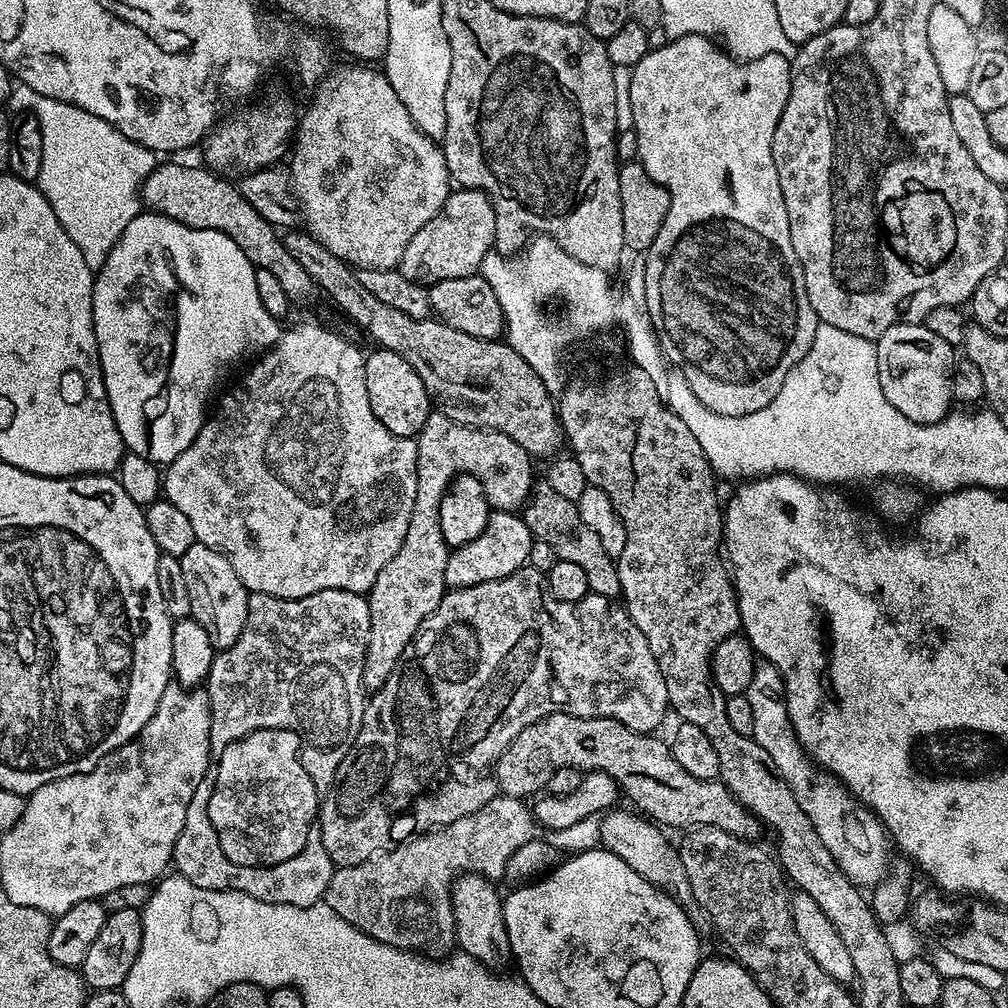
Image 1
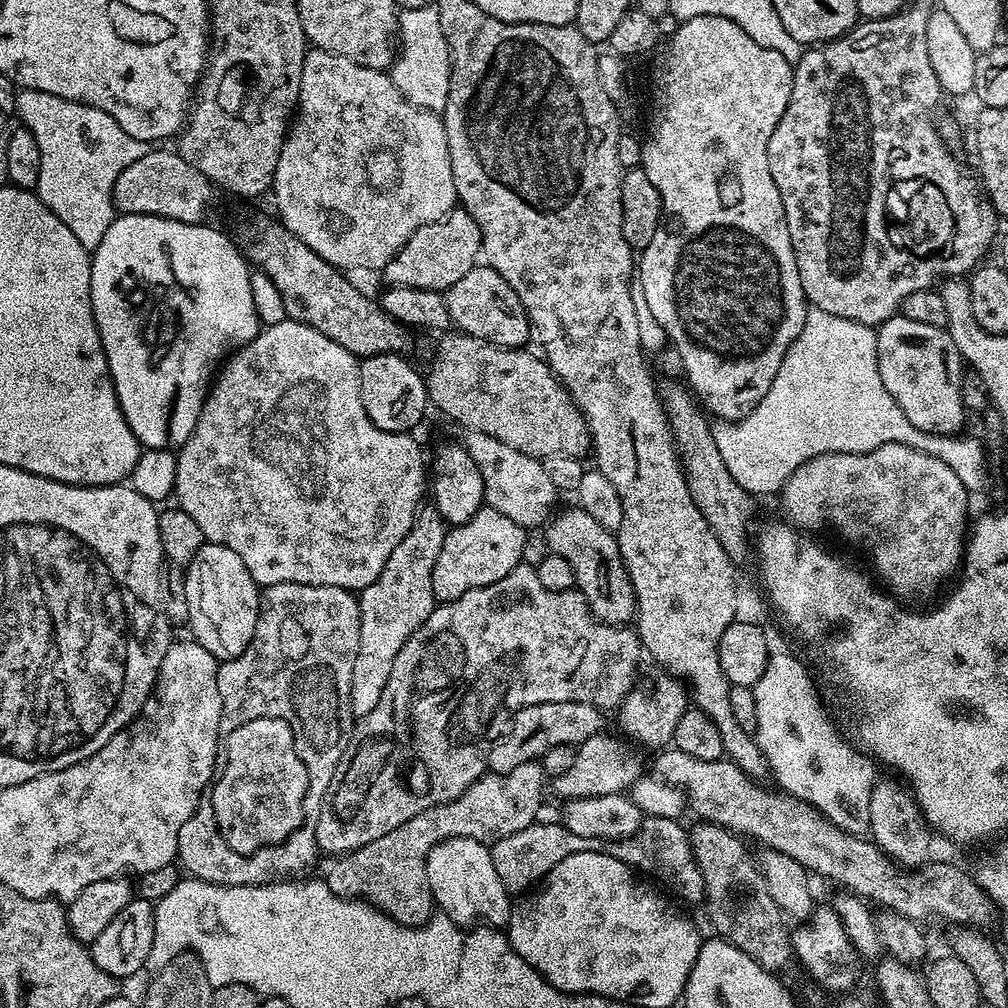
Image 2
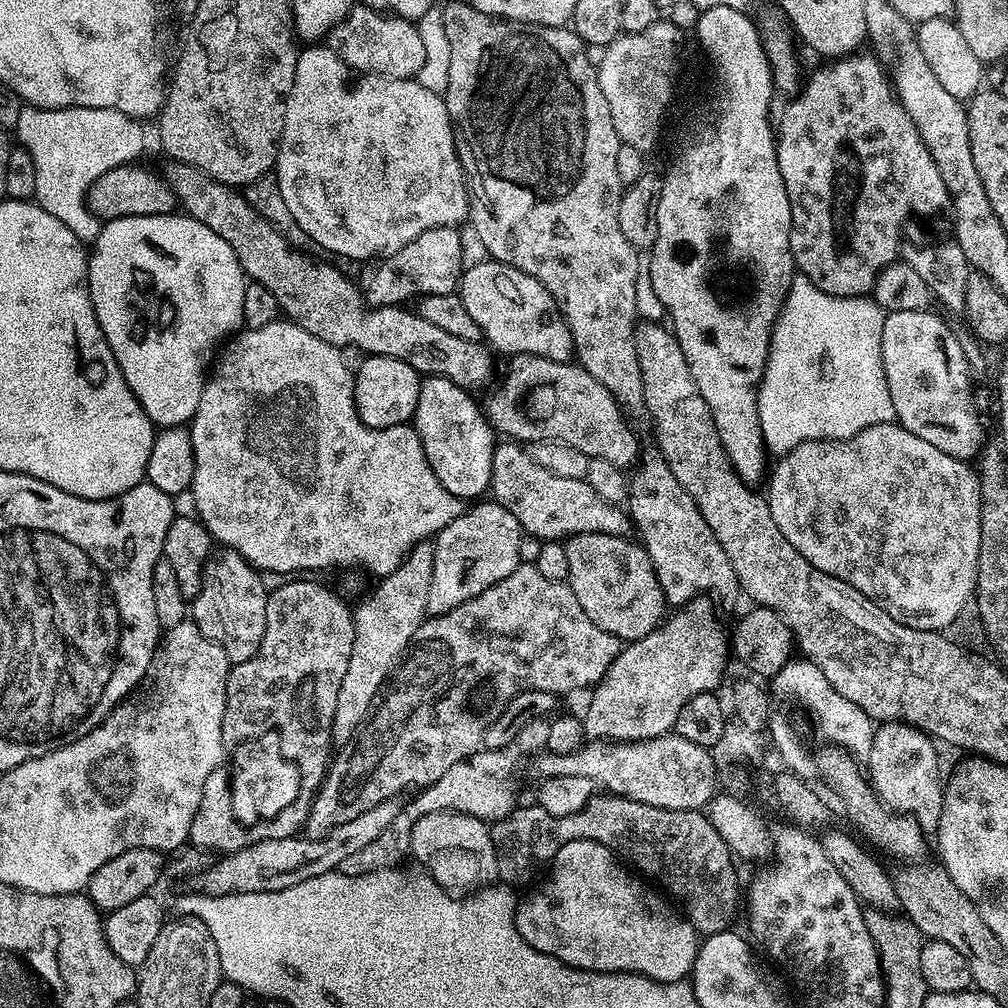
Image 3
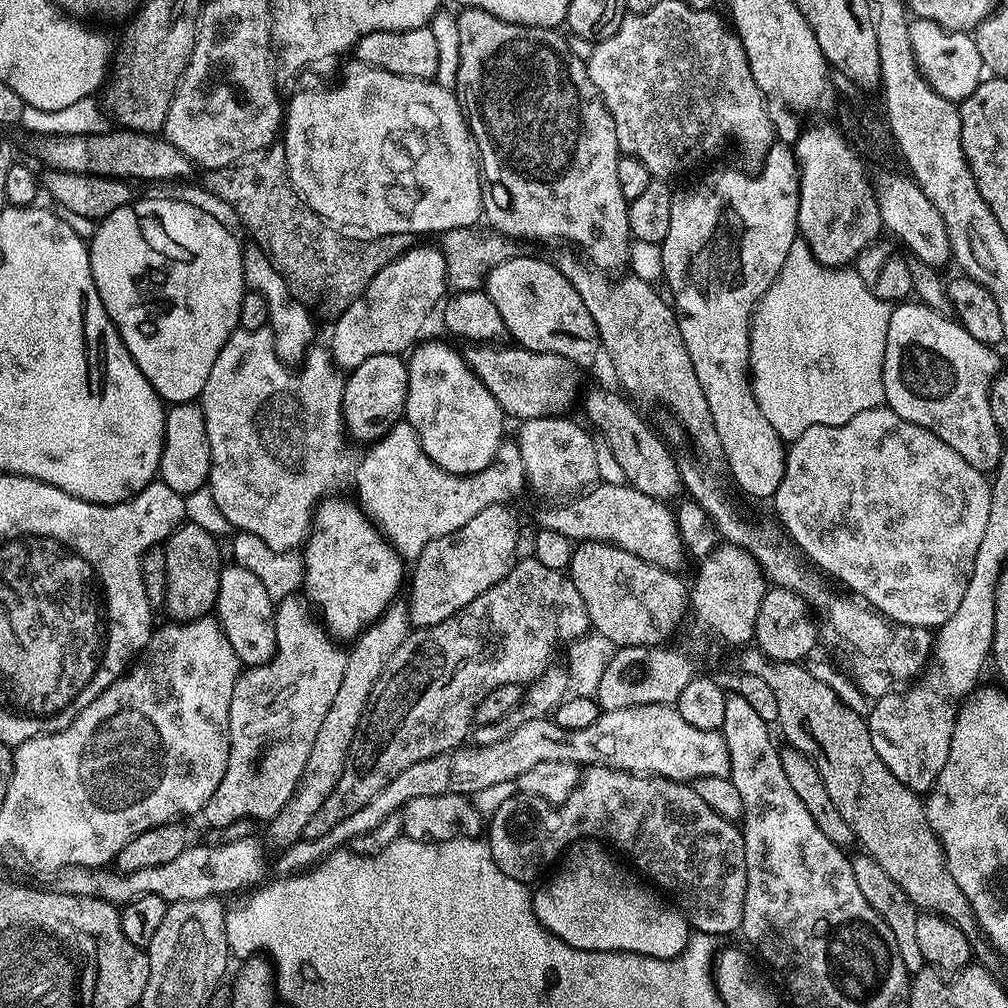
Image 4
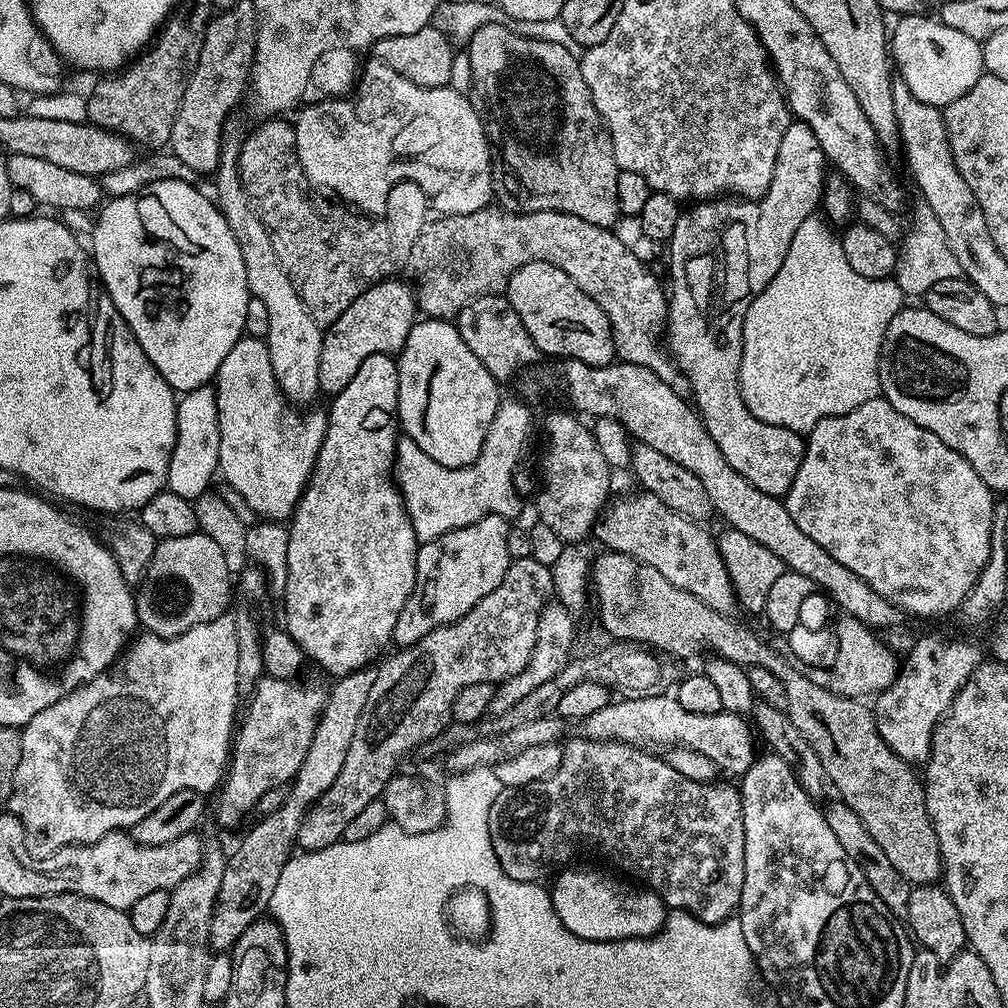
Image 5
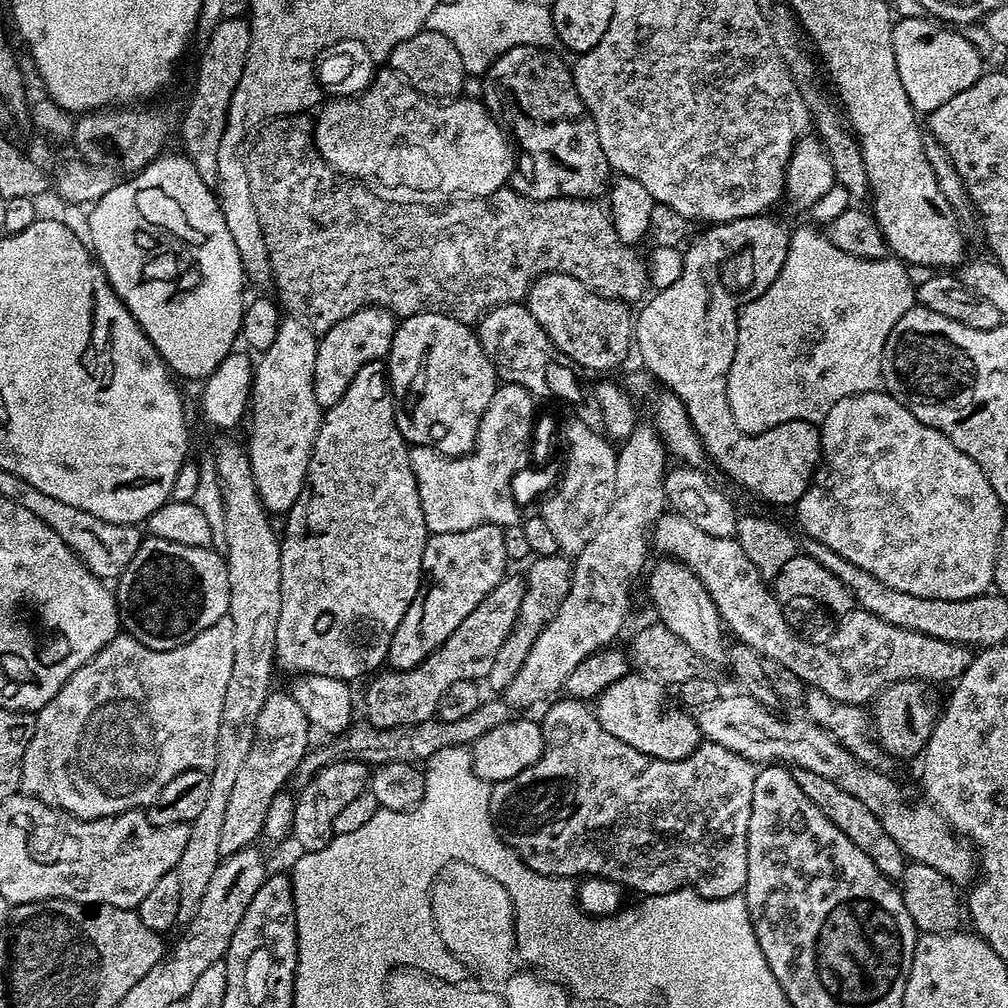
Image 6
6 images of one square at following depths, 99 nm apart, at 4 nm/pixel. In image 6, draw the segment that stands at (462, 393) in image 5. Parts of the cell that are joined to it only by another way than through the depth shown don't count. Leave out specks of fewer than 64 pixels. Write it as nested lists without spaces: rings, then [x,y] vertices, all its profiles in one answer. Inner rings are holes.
[[[419,312],[413,316],[403,317],[403,319],[397,323],[396,333],[392,335],[392,345],[386,357],[386,371],[392,399],[396,406],[396,425],[400,433],[404,435],[404,439],[412,446],[440,446],[440,443],[442,443],[447,436],[452,436],[455,432],[460,436],[468,436],[468,438],[475,437],[476,428],[480,424],[482,414],[486,410],[486,406],[490,406],[490,398],[494,398],[498,387],[496,368],[490,362],[490,358],[482,350],[480,339],[476,337],[475,331],[473,331],[469,325],[462,323],[462,321],[444,316],[440,312]]]

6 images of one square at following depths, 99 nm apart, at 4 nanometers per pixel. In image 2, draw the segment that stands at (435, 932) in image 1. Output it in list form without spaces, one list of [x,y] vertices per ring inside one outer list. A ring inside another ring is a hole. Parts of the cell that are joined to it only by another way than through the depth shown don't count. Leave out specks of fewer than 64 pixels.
[[[536,762],[509,772],[489,771],[478,777],[456,800],[424,808],[414,814],[414,818],[390,830],[390,834],[382,834],[382,838],[374,838],[374,842],[366,846],[335,857],[326,875],[328,888],[334,890],[336,896],[359,898],[400,924],[424,924],[434,915],[434,901],[424,876],[425,860],[431,848],[455,836],[495,842],[529,828],[545,795],[544,788],[546,792],[544,769]]]

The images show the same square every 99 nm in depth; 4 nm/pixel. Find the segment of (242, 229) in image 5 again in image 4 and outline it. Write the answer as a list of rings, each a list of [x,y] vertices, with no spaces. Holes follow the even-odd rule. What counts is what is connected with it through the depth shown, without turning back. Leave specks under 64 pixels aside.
[[[259,246],[251,247],[243,249],[244,283],[251,291],[266,298],[268,327],[272,330],[272,342],[276,346],[278,358],[289,366],[299,365],[314,344],[312,335],[315,334],[316,328],[308,314],[309,305],[285,282],[284,275],[274,267],[268,253]]]

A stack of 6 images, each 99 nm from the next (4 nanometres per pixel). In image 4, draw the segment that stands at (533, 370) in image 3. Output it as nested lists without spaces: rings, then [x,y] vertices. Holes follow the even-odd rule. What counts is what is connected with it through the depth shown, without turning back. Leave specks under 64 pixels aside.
[[[592,388],[586,392],[582,396],[584,412],[598,436],[600,431],[599,439],[602,443],[610,446],[611,453],[626,474],[628,485],[661,502],[672,502],[679,492],[683,493],[685,486],[684,479],[680,477],[681,467],[668,453],[663,442],[644,425],[643,418],[627,404],[629,401],[619,391],[616,393],[607,392],[604,388]]]

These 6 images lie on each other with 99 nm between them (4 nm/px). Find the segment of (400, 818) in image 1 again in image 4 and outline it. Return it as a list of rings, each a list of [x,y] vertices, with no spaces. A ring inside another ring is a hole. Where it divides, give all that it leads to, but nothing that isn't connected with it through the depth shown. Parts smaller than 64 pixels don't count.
[[[534,559],[517,560],[502,582],[490,586],[486,594],[474,598],[474,602],[446,618],[446,622],[409,631],[406,642],[398,646],[394,658],[386,662],[386,670],[382,670],[378,682],[374,682],[362,722],[358,722],[354,742],[348,751],[342,778],[338,778],[338,786],[330,790],[330,798],[322,802],[314,818],[306,822],[303,839],[317,840],[322,834],[334,830],[342,818],[350,818],[350,814],[366,806],[378,790],[388,785],[390,778],[398,778],[408,766],[431,756],[441,756],[444,752],[455,752],[467,741],[464,739],[468,731],[474,728],[476,707],[482,698],[500,686],[531,684],[553,663],[552,647],[559,640],[576,640],[589,628],[586,606],[574,582],[564,572],[550,570]]]

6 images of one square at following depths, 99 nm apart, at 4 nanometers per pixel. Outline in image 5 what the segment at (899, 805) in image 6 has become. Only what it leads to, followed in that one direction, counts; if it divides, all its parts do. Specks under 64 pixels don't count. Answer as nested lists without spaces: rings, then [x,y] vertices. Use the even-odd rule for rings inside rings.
[[[659,694],[637,695],[635,698],[613,699],[602,710],[590,714],[582,721],[583,735],[589,740],[618,740],[621,744],[633,746],[652,746],[648,744],[668,744],[698,750],[716,763],[717,769],[742,774],[758,755],[757,741],[754,739],[754,728],[748,724],[739,712],[727,710],[718,714],[692,714],[682,707],[675,695],[658,696]]]

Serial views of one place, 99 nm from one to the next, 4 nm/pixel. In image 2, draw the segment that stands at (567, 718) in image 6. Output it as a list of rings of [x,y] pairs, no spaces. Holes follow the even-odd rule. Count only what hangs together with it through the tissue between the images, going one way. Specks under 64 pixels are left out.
[[[661,816],[645,819],[639,832],[622,840],[611,841],[606,851],[633,870],[641,868],[642,871],[649,872],[654,879],[661,880],[669,888],[669,893],[677,892],[682,899],[689,900],[692,904],[701,903],[704,900],[704,879],[692,853],[689,829],[684,829],[680,823],[679,819],[671,820]],[[534,822],[529,828],[523,828],[506,838],[495,841],[490,849],[498,877],[501,878],[502,885],[508,893],[524,894],[533,886],[539,885],[548,872],[554,870],[558,862],[562,862],[562,858],[575,852],[598,852],[601,848],[602,841],[599,836],[594,838],[579,836],[560,822],[554,824]]]

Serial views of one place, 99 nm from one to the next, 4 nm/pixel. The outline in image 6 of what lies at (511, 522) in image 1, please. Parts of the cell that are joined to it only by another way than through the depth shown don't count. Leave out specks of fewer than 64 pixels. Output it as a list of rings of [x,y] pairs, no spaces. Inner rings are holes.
[[[483,524],[470,530],[458,530],[450,534],[431,533],[422,554],[424,573],[420,593],[410,602],[406,618],[398,622],[386,661],[389,669],[405,672],[418,666],[462,626],[466,614],[470,614],[498,586],[506,575],[504,567],[510,564],[506,546],[502,546],[504,528],[499,524]]]

